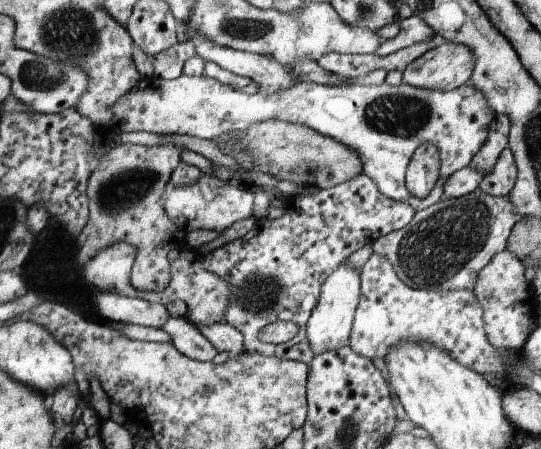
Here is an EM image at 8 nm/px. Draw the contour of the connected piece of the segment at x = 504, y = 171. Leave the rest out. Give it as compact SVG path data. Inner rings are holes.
M510 148L501 154L492 174L480 183L480 188L489 195L507 198L513 191L518 176L518 169Z

